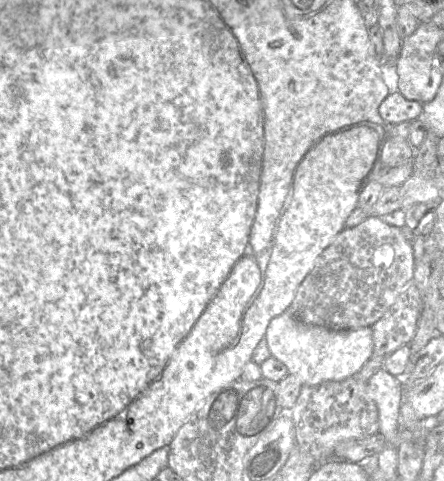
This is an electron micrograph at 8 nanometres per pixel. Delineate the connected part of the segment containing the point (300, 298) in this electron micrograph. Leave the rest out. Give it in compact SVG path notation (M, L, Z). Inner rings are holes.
M374 214L353 228L344 228L321 253L311 271L298 287L288 312L297 320L331 330L371 327L395 303L400 292L413 281L413 246L401 228L383 222Z

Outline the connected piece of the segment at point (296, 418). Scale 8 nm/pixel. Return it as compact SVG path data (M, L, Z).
M353 377L303 386L295 406L287 412L294 424L296 445L313 456L318 464L332 458L340 442L374 435L379 430L378 408L369 396L367 382Z

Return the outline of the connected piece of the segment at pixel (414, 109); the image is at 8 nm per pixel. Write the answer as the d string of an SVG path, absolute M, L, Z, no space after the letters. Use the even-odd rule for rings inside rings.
M401 93L389 94L379 106L379 114L389 125L422 118L423 104L407 100Z

